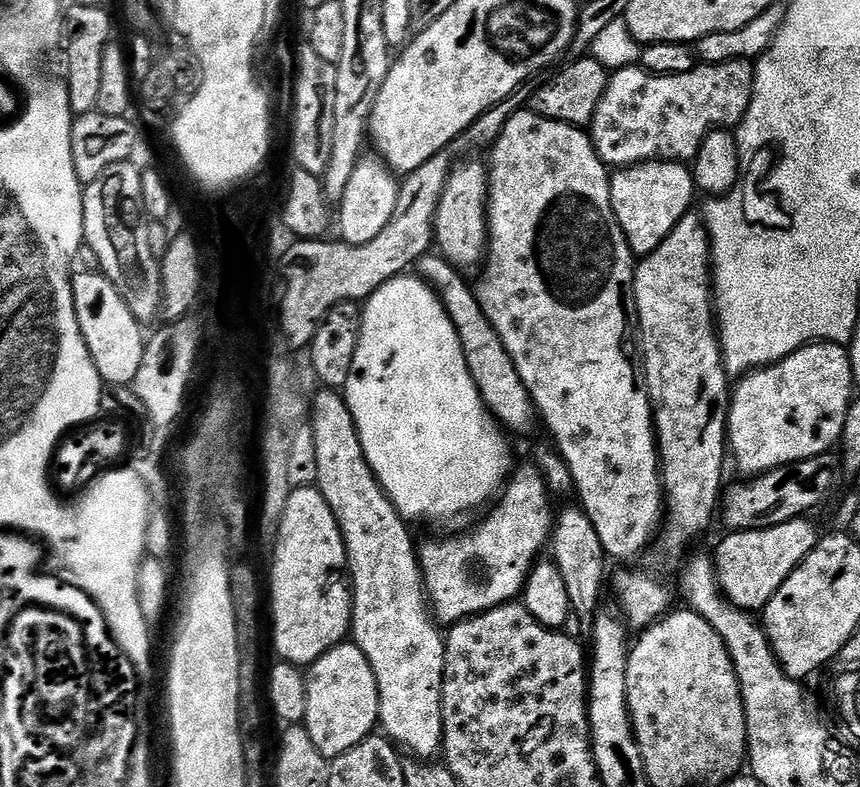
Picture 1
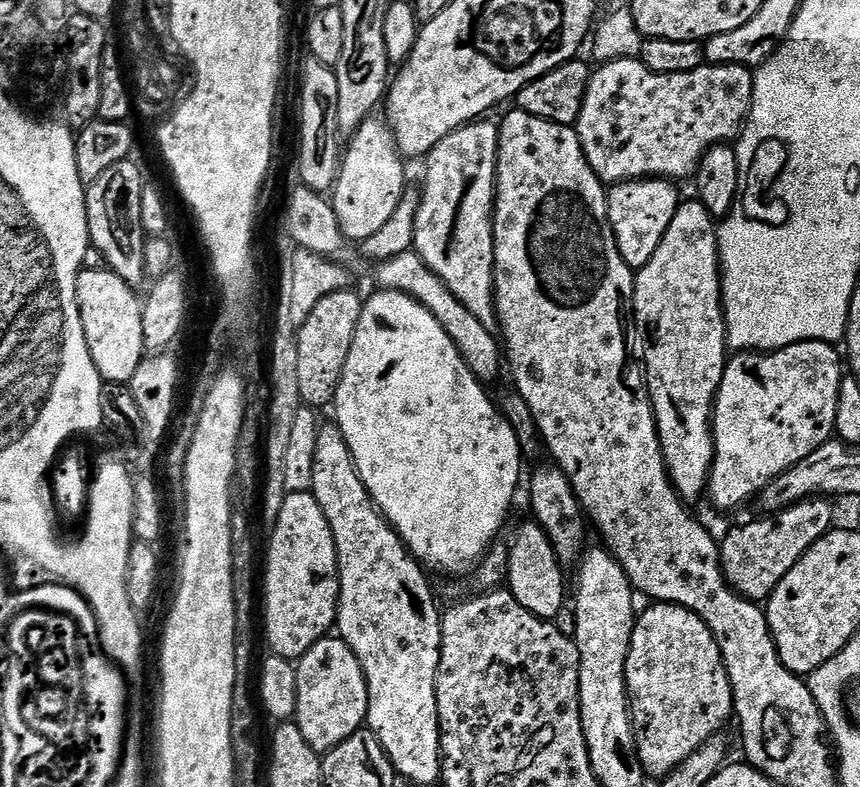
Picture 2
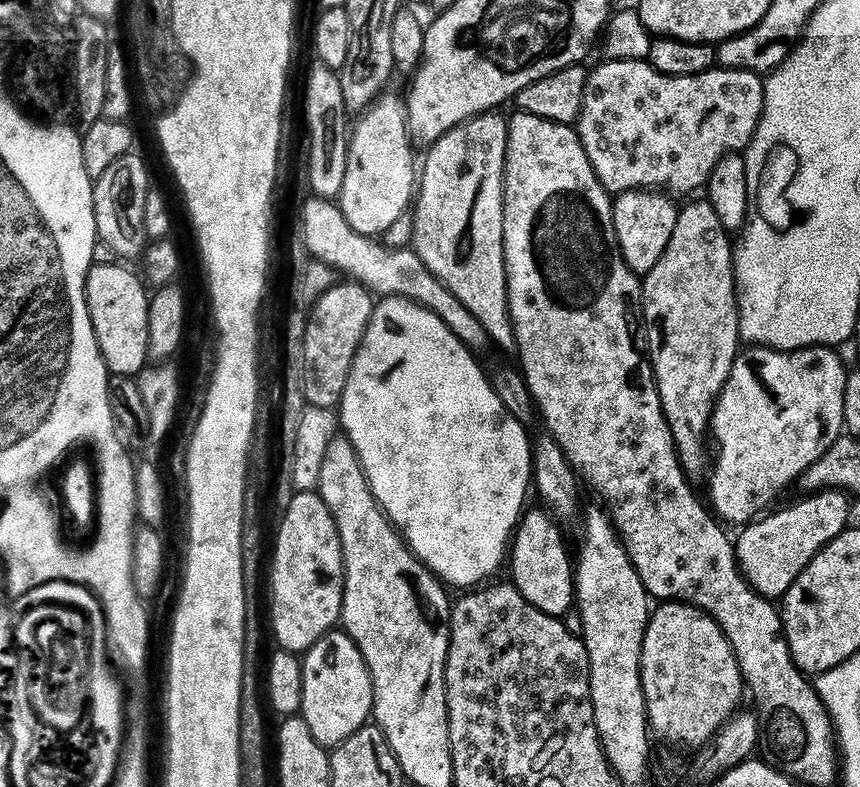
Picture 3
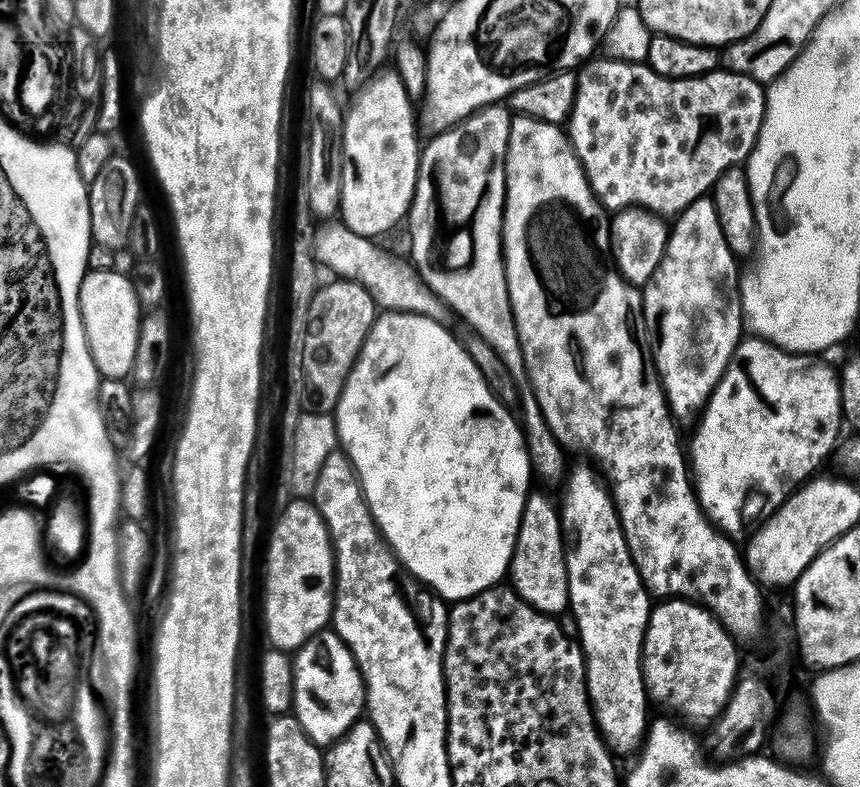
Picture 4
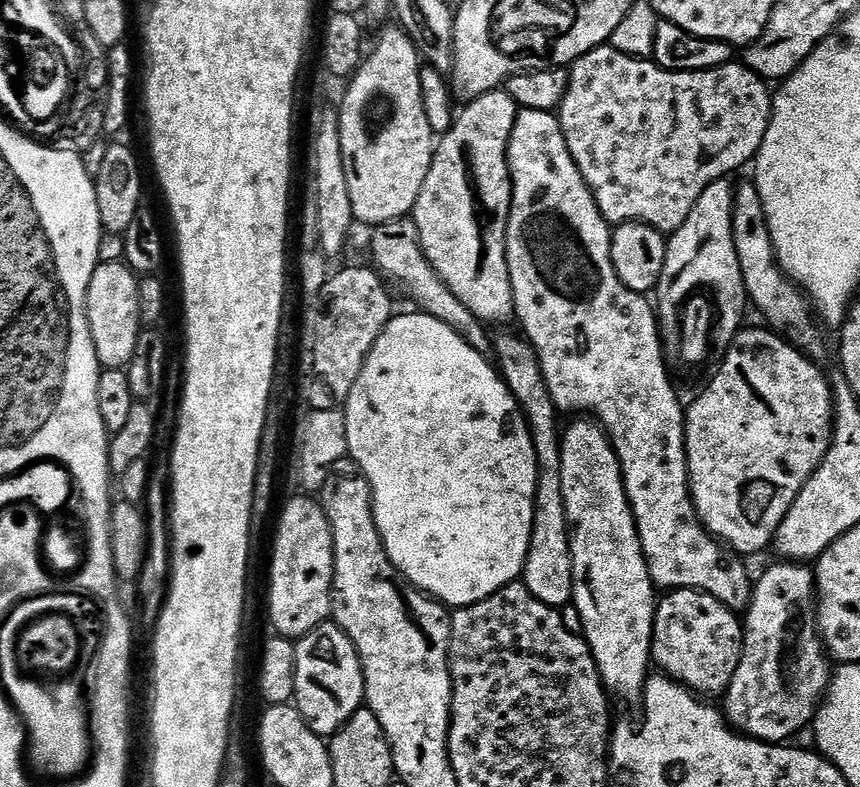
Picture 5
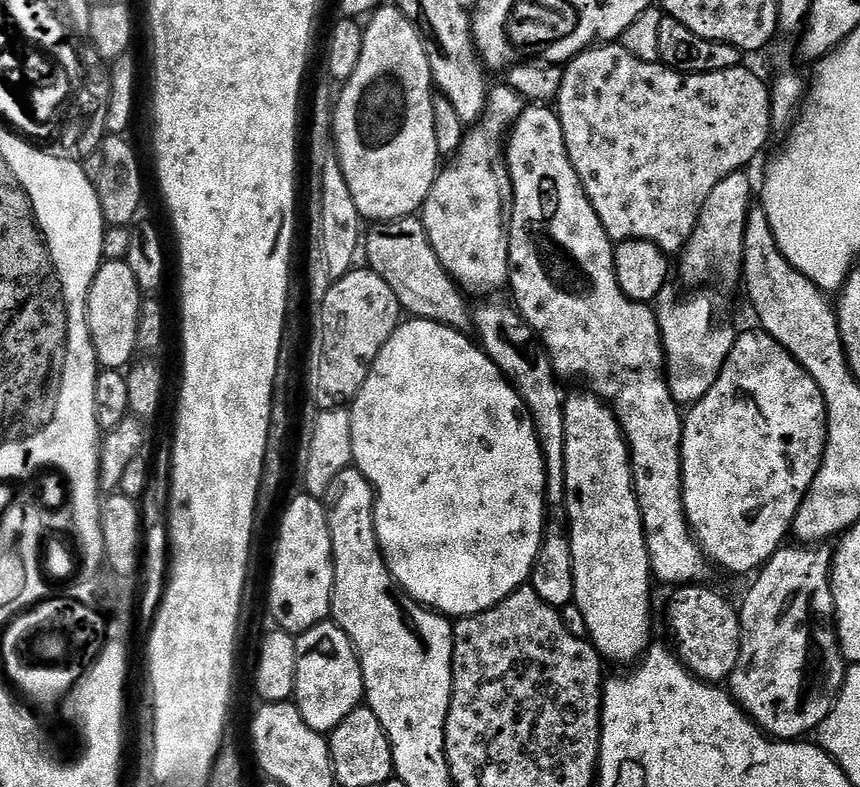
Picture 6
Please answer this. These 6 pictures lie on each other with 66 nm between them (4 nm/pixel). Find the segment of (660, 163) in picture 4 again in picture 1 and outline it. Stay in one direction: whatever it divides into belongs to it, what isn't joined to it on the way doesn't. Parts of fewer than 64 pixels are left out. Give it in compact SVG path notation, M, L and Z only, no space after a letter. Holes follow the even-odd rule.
M731 60L725 64L704 64L703 66L691 68L686 74L678 74L677 76L653 76L651 72L647 72L642 66L620 68L609 75L608 85L602 94L602 102L598 102L598 110L594 110L594 118L590 125L592 144L596 147L596 152L605 165L611 166L616 170L629 164L643 164L645 160L695 161L702 142L708 137L710 132L731 129L733 126L739 125L740 121L743 120L746 110L752 101L752 83L755 77L756 73L753 65L746 60Z

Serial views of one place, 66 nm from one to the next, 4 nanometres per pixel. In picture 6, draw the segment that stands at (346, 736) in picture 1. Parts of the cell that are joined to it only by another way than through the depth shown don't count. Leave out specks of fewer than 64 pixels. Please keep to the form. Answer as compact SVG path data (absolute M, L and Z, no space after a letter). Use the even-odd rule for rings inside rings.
M334 622L316 624L310 631L299 633L294 703L306 726L321 734L331 734L344 721L346 714L361 707L364 699L360 659L356 657L356 650L346 633Z

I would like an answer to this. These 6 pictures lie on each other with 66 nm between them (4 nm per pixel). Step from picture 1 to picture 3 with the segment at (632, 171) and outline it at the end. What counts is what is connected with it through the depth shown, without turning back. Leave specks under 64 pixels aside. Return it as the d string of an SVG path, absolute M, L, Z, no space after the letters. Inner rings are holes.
M648 190L626 192L615 199L612 221L616 227L616 242L629 270L641 278L658 266L662 254L666 254L666 246L670 246L678 215L677 205L671 202L671 199Z

